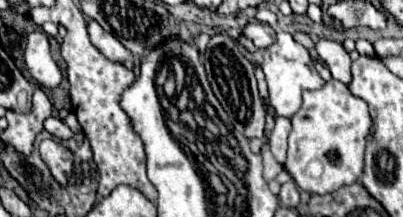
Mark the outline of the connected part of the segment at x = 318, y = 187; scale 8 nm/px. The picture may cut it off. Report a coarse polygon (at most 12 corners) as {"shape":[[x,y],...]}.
{"shape":[[332,79],[304,91],[284,169],[324,195],[362,175],[368,105]]}

